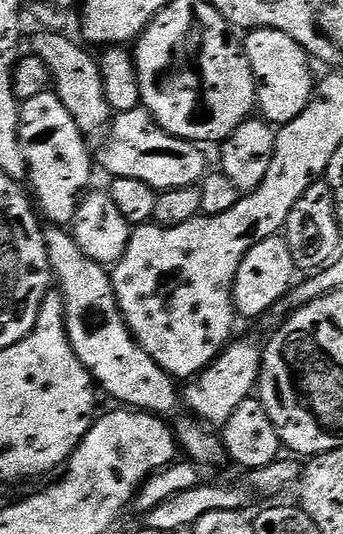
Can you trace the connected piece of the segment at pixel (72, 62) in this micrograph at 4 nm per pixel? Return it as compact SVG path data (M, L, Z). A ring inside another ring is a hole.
M42 31L34 39L32 53L44 61L50 70L50 82L54 94L64 101L64 109L72 113L72 121L82 130L83 135L93 137L101 136L105 132L112 119L110 102L104 93L104 81L102 80L102 68L99 60L89 55L81 42L69 39L58 31Z

